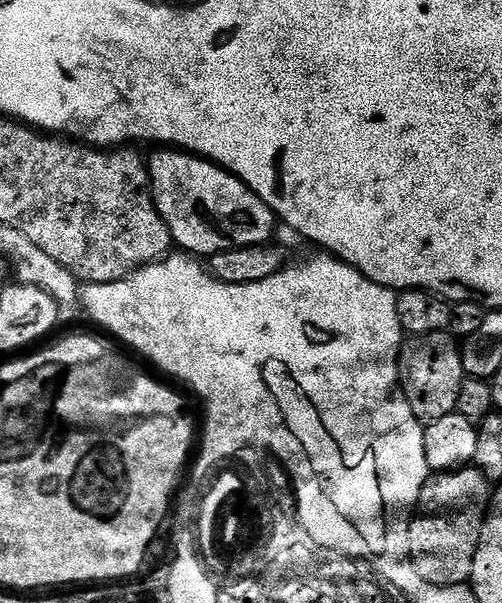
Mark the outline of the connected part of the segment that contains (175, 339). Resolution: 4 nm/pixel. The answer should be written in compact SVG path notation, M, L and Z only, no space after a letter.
M172 252L159 262L151 262L117 282L93 282L85 285L82 302L84 298L84 306L88 309L89 316L98 325L105 326L114 337L121 338L138 353L145 354L154 365L161 366L166 373L189 382L200 393L208 423L204 426L200 459L192 470L194 477L204 478L208 473L211 475L224 459L236 455L243 443L255 441L270 446L284 459L288 472L295 477L295 487L300 494L301 523L307 523L310 534L318 544L324 546L325 551L336 548L353 556L368 556L375 560L381 570L388 573L392 582L412 586L415 568L410 556L410 528L414 511L420 505L420 489L428 483L430 471L426 464L425 423L414 416L404 390L400 387L400 348L406 341L406 335L398 320L397 291L382 284L374 284L374 280L362 276L362 272L327 252L317 255L317 258L300 262L297 266L285 265L284 269L266 280L250 284L226 284L213 276L212 271L201 263L200 267L195 257L184 252Z

